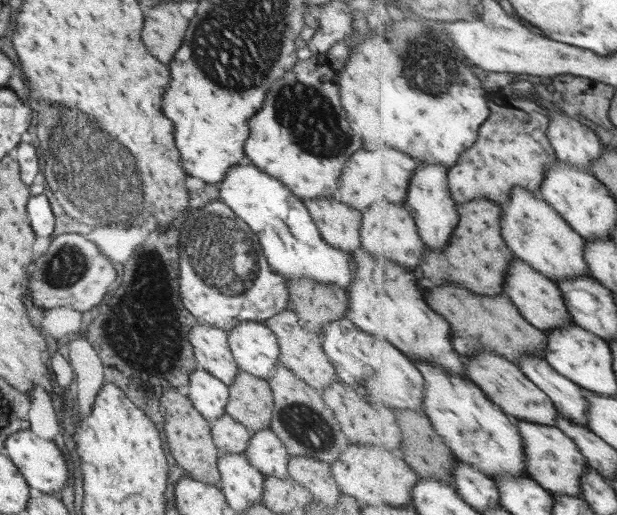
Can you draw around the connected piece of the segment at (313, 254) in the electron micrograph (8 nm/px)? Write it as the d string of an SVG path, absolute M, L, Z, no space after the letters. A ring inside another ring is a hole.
M250 162L236 164L224 174L224 178L220 180L221 186L218 190L219 200L222 201L230 210L241 218L257 236L258 244L262 249L262 254L266 259L267 265L276 274L279 274L286 281L298 280L299 278L308 278L316 280L320 284L332 284L336 288L342 288L346 293L348 286L352 284L352 259L348 257L347 251L341 251L324 242L314 221L310 218L304 203L297 196L286 188L279 180L273 176L260 171Z

